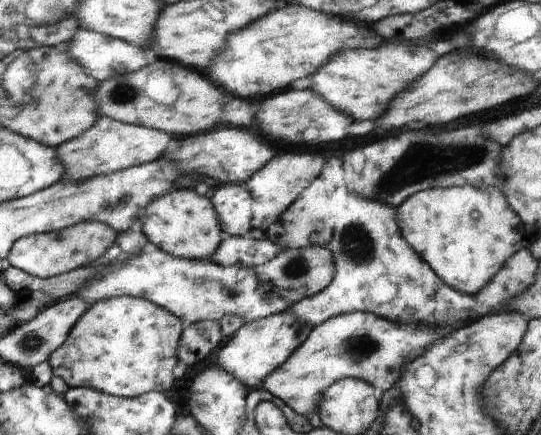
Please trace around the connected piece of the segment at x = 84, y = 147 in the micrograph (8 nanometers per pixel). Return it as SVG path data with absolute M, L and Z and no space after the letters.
M99 116L90 129L60 144L56 151L64 165L64 178L72 179L72 181L86 181L92 177L108 175L108 173L116 173L136 165L160 160L166 155L166 147L172 138L170 133L164 133L158 129Z

